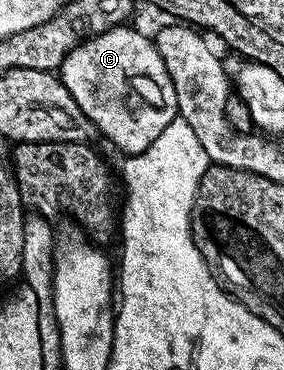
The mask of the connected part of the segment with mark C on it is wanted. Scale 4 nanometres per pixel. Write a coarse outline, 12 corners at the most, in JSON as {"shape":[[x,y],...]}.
{"shape":[[131,25],[84,39],[61,78],[128,156],[177,118],[154,42]]}

